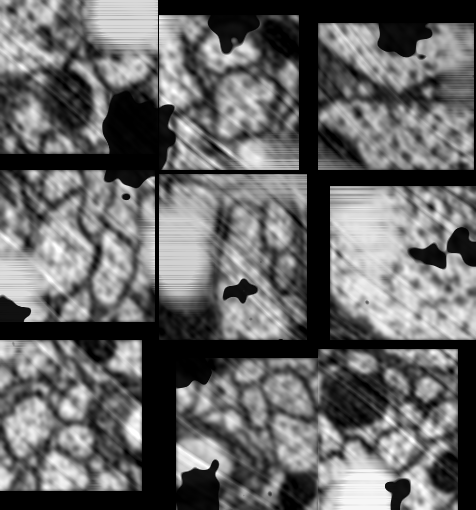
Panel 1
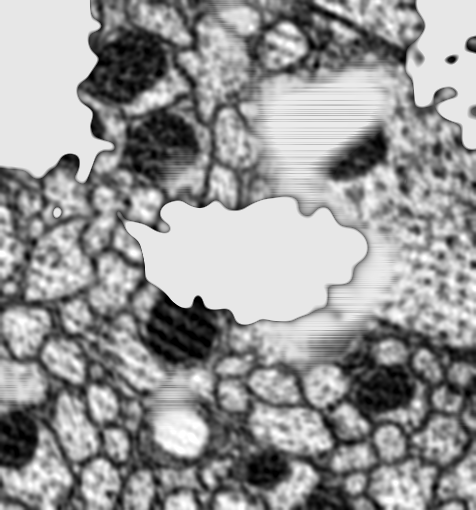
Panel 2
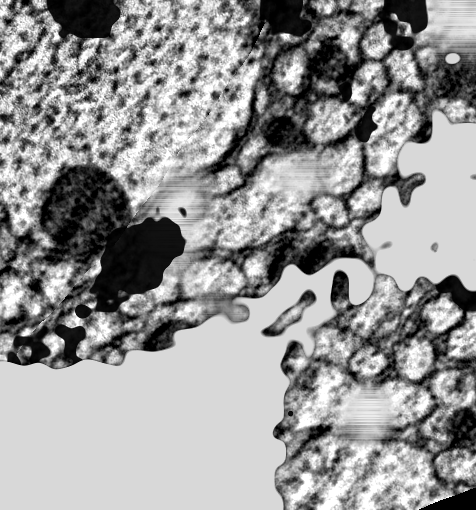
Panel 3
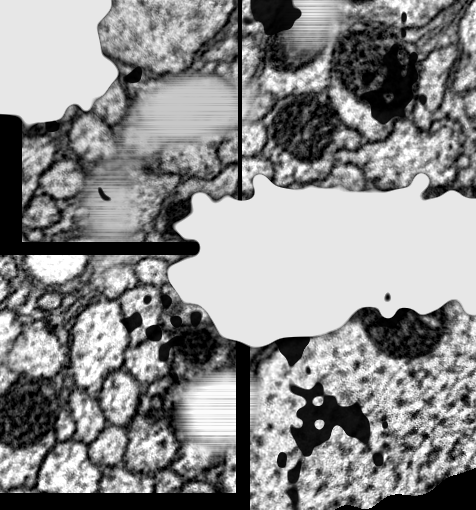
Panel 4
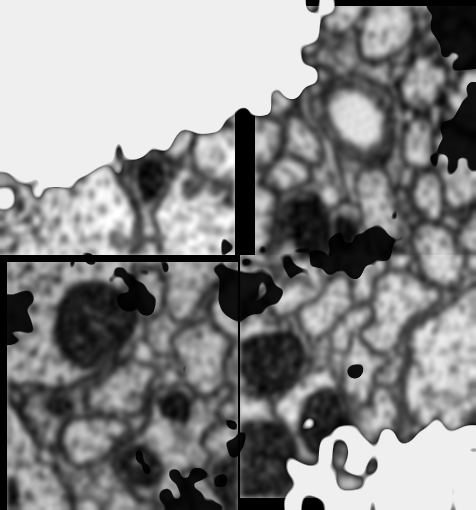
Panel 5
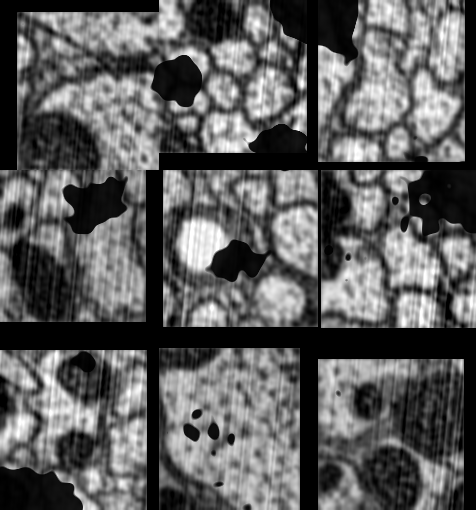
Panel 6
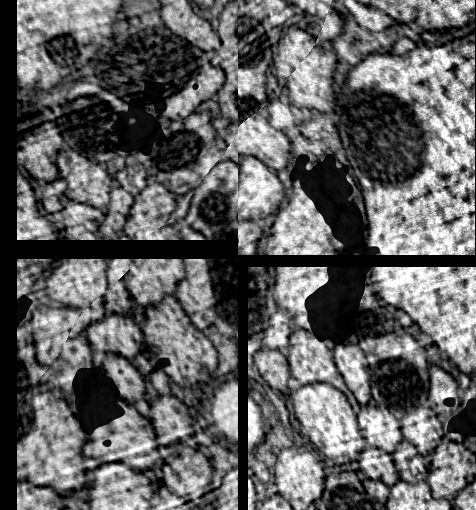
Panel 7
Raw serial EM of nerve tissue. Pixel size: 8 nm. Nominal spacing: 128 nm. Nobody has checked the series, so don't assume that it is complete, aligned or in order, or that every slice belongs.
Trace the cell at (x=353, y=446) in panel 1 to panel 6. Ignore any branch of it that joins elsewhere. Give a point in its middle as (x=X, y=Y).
(x=216, y=86)

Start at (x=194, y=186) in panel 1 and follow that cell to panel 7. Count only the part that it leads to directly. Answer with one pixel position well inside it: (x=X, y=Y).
(x=260, y=192)

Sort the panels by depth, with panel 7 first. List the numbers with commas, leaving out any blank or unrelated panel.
7, 6, 5, 4, 3, 2, 1

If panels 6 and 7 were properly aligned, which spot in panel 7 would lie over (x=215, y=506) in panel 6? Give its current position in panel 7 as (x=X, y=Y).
(x=408, y=331)

